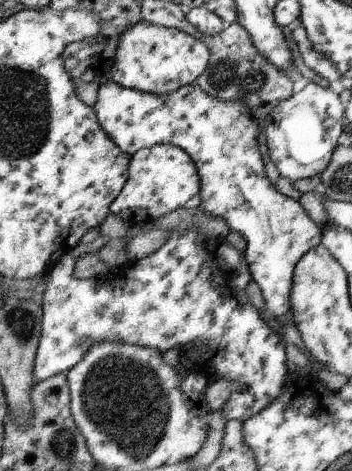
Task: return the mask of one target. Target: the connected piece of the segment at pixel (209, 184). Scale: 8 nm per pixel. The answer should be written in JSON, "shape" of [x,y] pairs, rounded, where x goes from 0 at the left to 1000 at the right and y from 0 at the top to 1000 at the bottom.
{"shape":[[[315,170],[281,185],[267,238],[276,240],[287,272],[347,323],[378,331],[386,323],[438,312],[443,306],[494,306],[537,327],[560,352],[568,376],[571,446],[599,459],[636,463],[642,476],[653,480],[653,490],[682,493],[699,505],[693,544],[710,565],[710,580],[719,582],[719,599],[733,603],[744,620],[756,662],[778,671],[798,690],[841,688],[824,654],[835,575],[869,535],[912,518],[912,486],[866,450],[852,429],[787,408],[781,395],[756,378],[730,297],[733,263],[710,242],[699,217],[608,208],[571,191],[560,176],[517,183],[511,191],[460,204],[352,187]]]}

